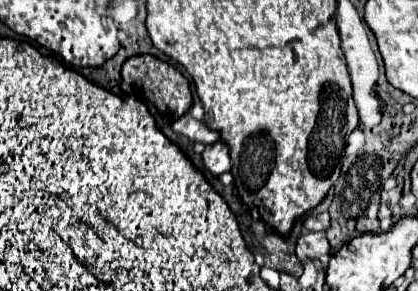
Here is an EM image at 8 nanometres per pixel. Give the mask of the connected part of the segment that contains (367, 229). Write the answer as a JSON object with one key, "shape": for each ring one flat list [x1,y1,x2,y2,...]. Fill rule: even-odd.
{"shape":[[367,217,357,219,356,229,360,233,378,233,380,232,380,223,378,219,372,220]]}

